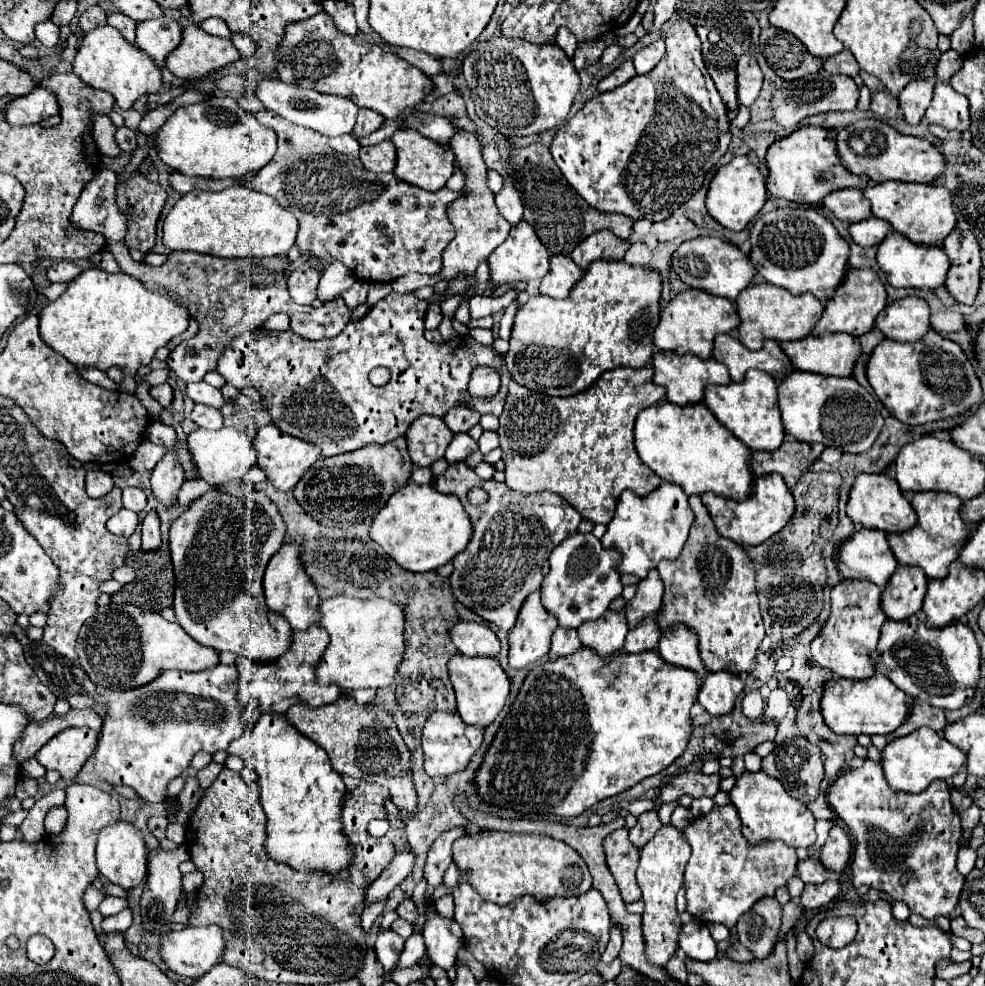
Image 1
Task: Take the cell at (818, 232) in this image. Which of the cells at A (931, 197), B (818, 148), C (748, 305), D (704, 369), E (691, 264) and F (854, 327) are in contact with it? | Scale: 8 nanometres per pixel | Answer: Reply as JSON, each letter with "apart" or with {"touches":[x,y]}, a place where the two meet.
{"A":"apart","B":{"touches":[804,204]},"C":{"touches":[794,293]},"D":"apart","E":{"touches":[751,262]},"F":{"touches":[838,285]}}

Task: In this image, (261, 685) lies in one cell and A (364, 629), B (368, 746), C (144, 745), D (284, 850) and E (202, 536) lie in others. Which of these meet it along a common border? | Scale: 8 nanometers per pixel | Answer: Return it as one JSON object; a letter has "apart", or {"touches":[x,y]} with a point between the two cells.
{"A":{"touches":[319,660]},"B":{"touches":[312,707]},"C":{"touches":[239,700]},"D":{"touches":[272,714]},"E":{"touches":[272,661]}}

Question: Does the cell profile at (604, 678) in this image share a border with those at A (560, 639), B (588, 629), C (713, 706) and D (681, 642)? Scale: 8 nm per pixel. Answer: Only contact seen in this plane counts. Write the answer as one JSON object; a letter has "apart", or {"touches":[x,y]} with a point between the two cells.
{"A":{"touches":[567,655]},"B":{"touches":[600,655]},"C":{"touches":[698,691]},"D":{"touches":[679,666]}}

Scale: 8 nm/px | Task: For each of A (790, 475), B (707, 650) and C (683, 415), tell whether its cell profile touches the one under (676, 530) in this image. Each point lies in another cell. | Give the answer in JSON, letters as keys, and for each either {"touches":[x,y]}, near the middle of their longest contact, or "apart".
{"A":"apart","B":{"touches":[687,536]},"C":{"touches":[678,486]}}

